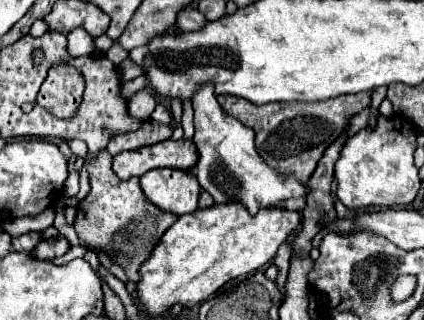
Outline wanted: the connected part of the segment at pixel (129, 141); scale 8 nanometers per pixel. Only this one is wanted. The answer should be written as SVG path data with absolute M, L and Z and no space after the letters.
M150 119L150 121L144 121L144 125L134 133L114 135L108 141L108 147L100 151L97 157L86 165L86 171L90 175L90 193L88 193L88 199L82 199L78 205L74 229L84 243L112 253L116 263L126 271L130 281L140 281L138 271L142 263L152 255L152 249L156 247L160 237L166 233L166 229L178 219L178 215L160 211L160 207L156 209L148 201L144 191L140 189L140 183L136 177L126 181L118 179L112 171L113 157L120 151L134 151L144 145L166 141L170 137L172 137L170 125L162 125Z

